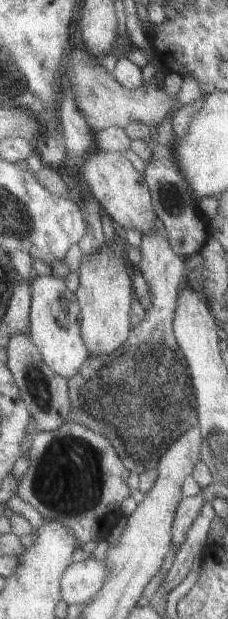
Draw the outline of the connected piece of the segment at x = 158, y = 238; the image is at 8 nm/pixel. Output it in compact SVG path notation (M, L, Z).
M160 218L157 230L142 236L141 252L139 269L149 284L152 296L146 318L133 328L130 338L122 348L107 355L92 356L82 370L70 379L73 398L70 420L82 423L112 440L125 465L138 475L144 474L147 469L158 469L166 451L177 443L183 434L200 424L197 392L188 369L189 360L183 354L175 331L181 289L185 285L186 274L193 268L186 266L186 258L173 249L166 226Z

